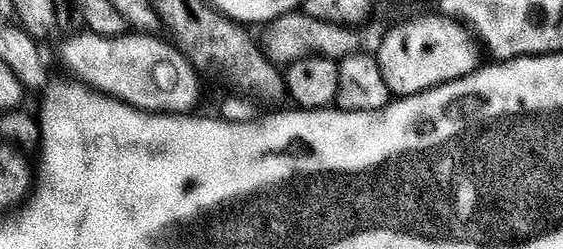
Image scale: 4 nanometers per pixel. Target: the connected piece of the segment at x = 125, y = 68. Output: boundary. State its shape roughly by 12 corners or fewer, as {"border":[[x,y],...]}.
{"border":[[157,35],[71,38],[74,78],[147,113],[189,115],[202,78]]}

